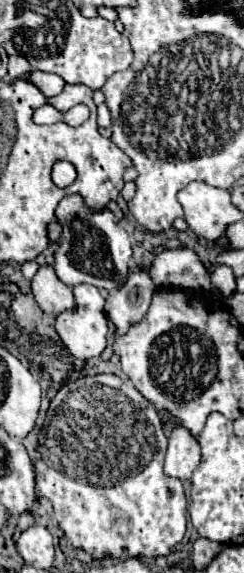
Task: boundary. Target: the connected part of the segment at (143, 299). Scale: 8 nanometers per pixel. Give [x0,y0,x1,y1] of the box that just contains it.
[105,270,155,336]

